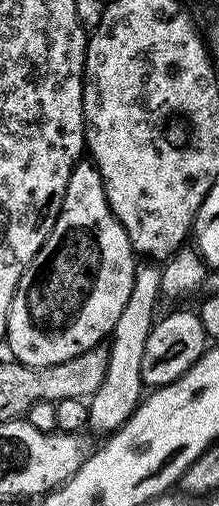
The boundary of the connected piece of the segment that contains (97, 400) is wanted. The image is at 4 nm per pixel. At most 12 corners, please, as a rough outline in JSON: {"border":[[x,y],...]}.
{"border":[[135,264],[132,294],[108,345],[88,426],[109,435],[144,397],[140,359],[163,270]]}

